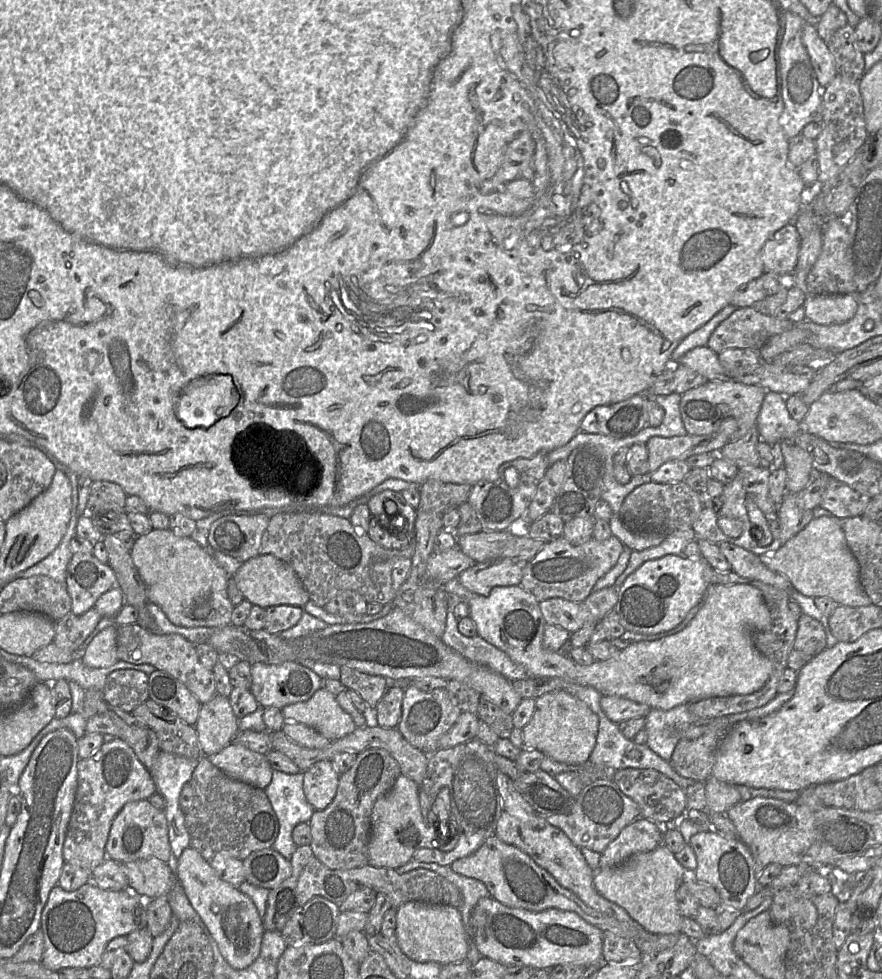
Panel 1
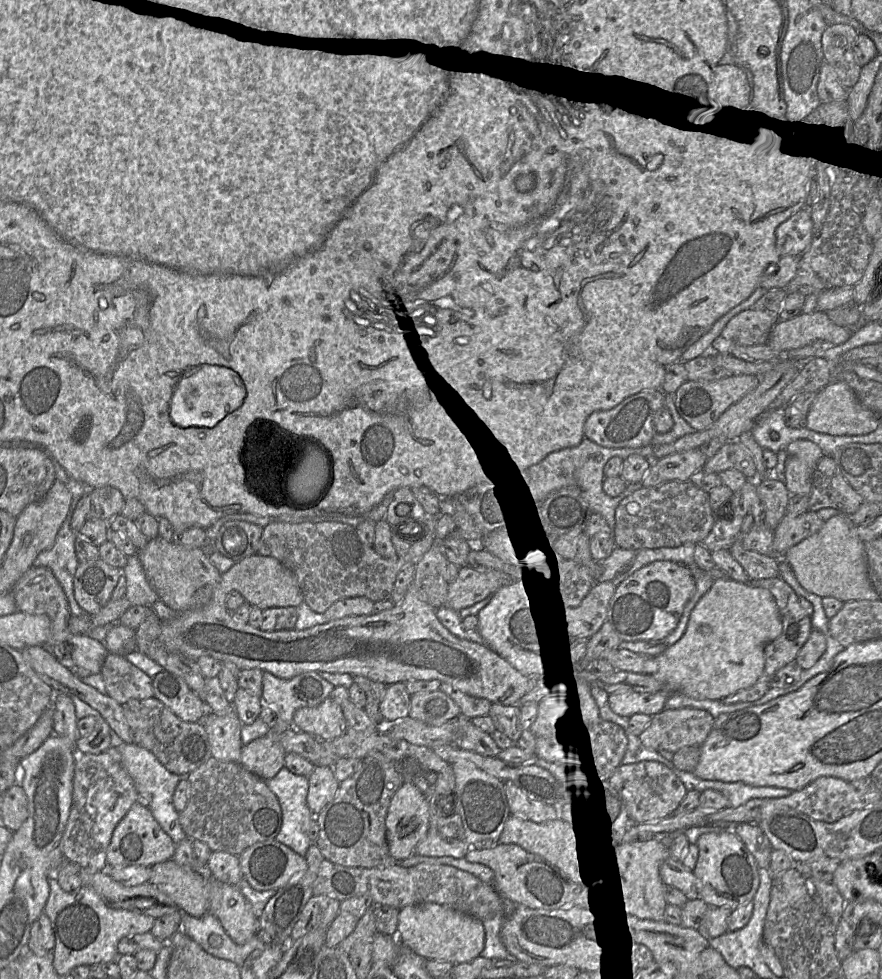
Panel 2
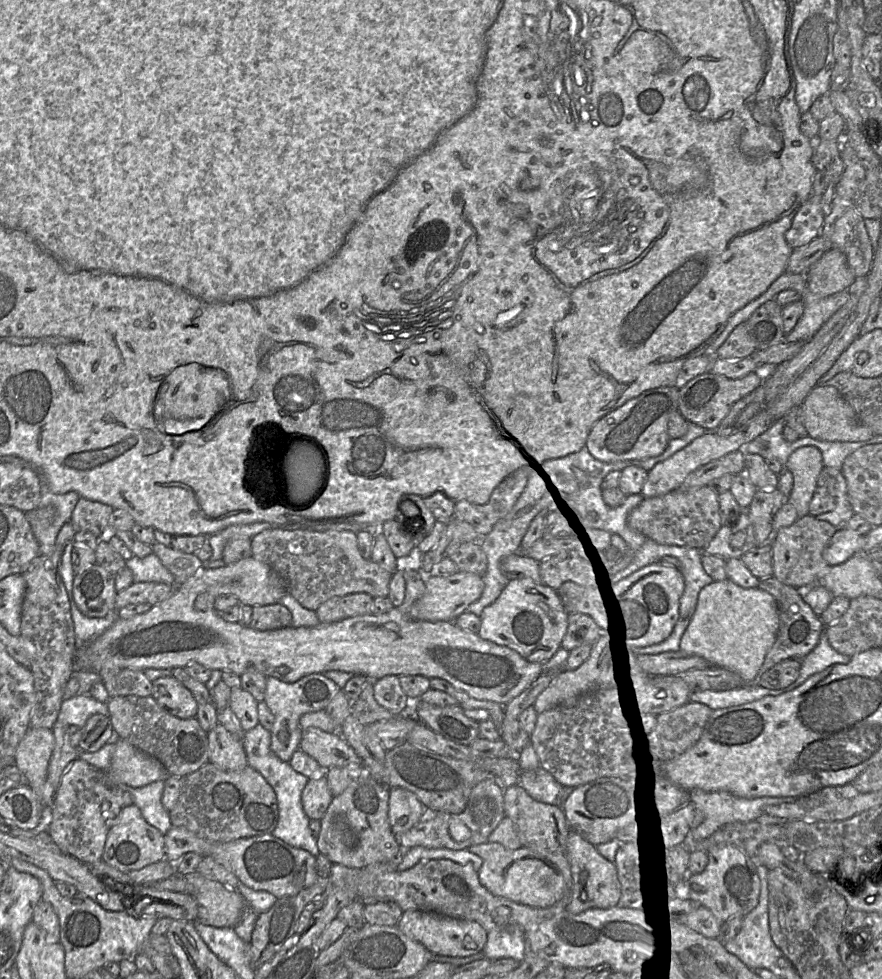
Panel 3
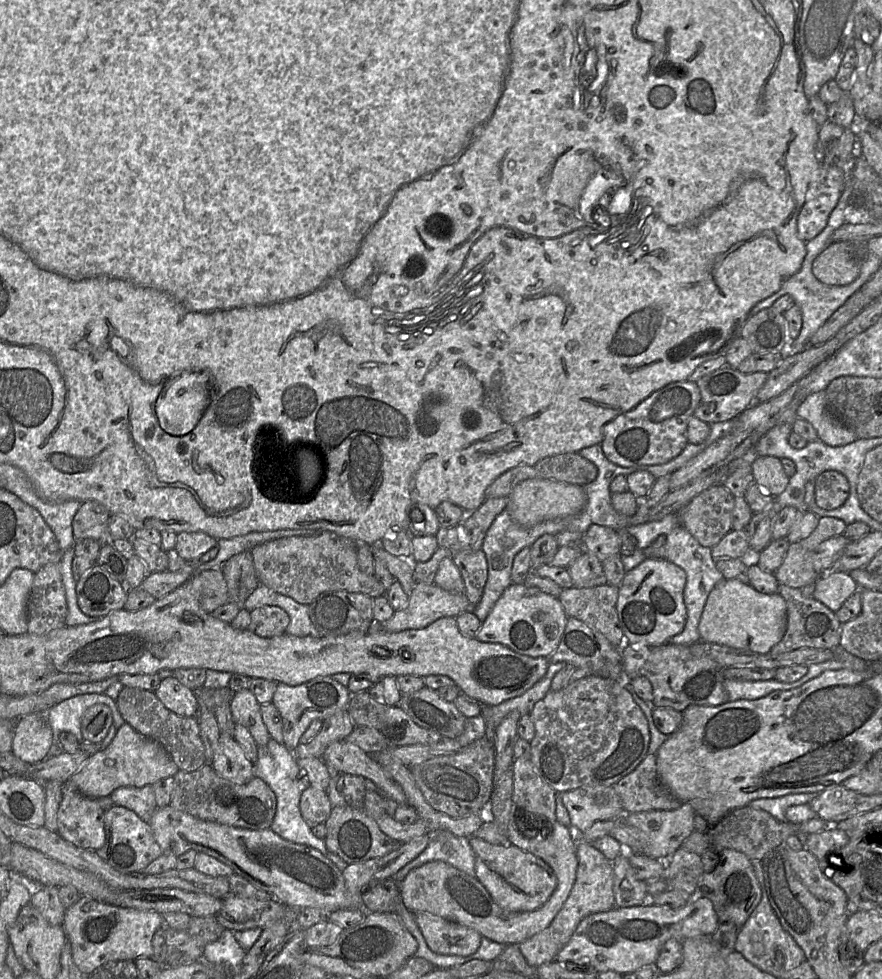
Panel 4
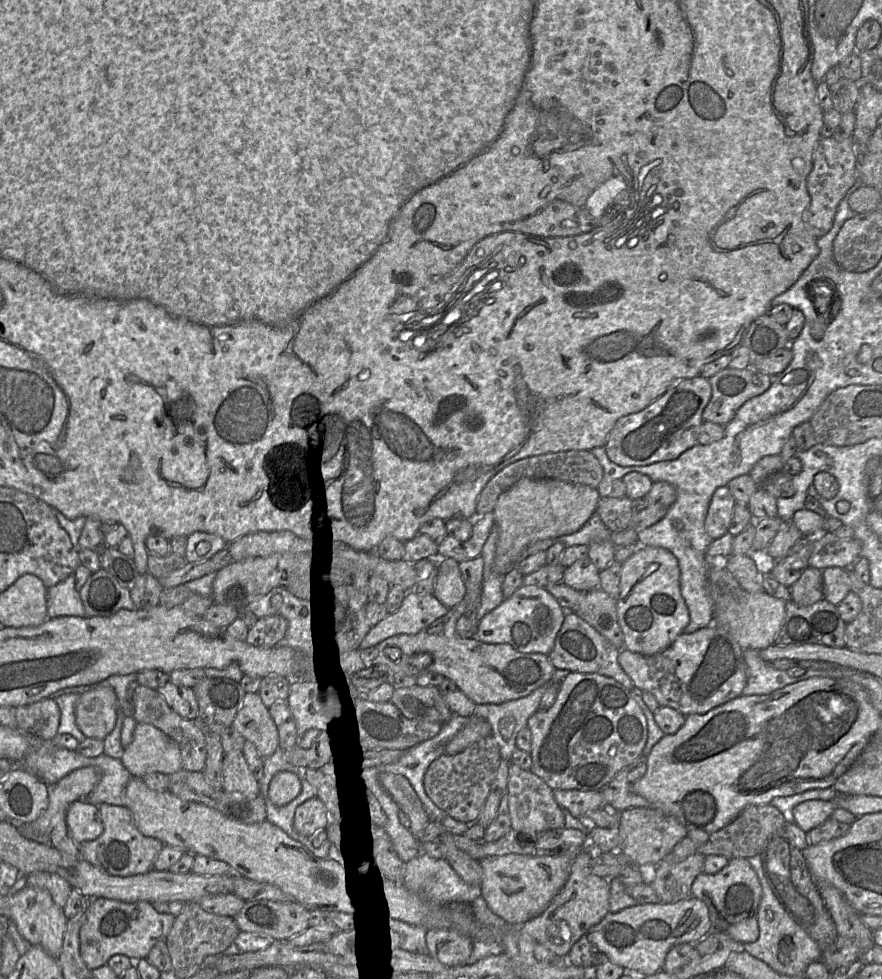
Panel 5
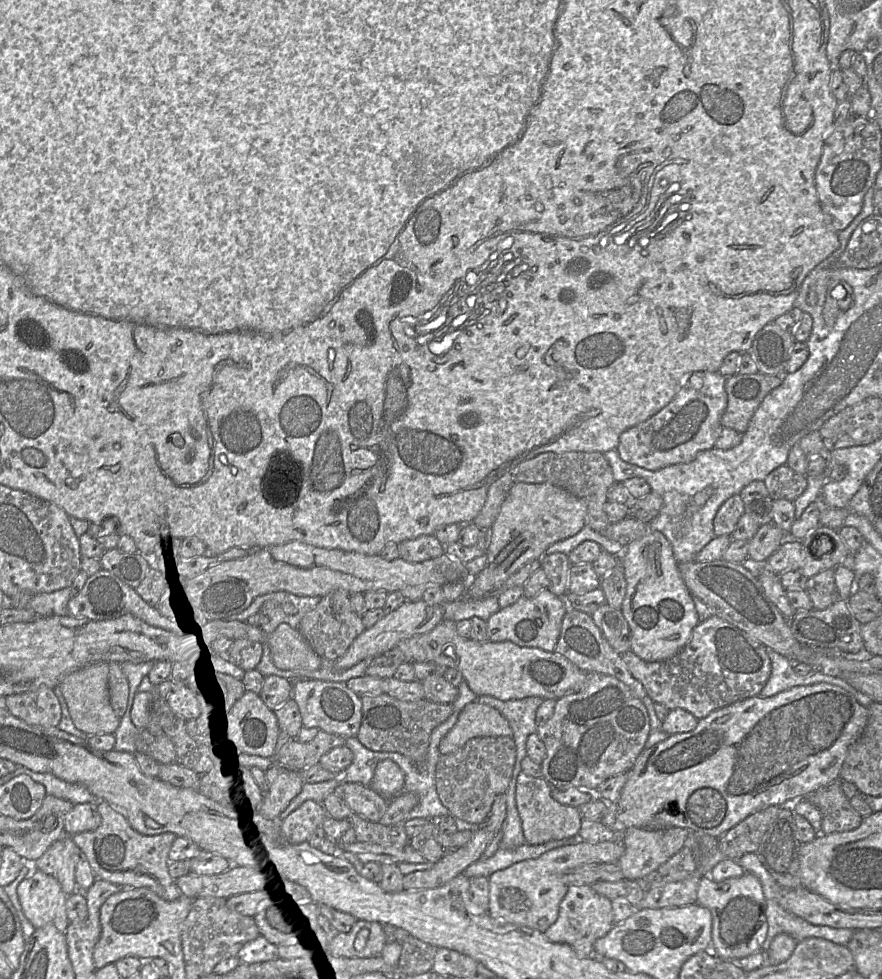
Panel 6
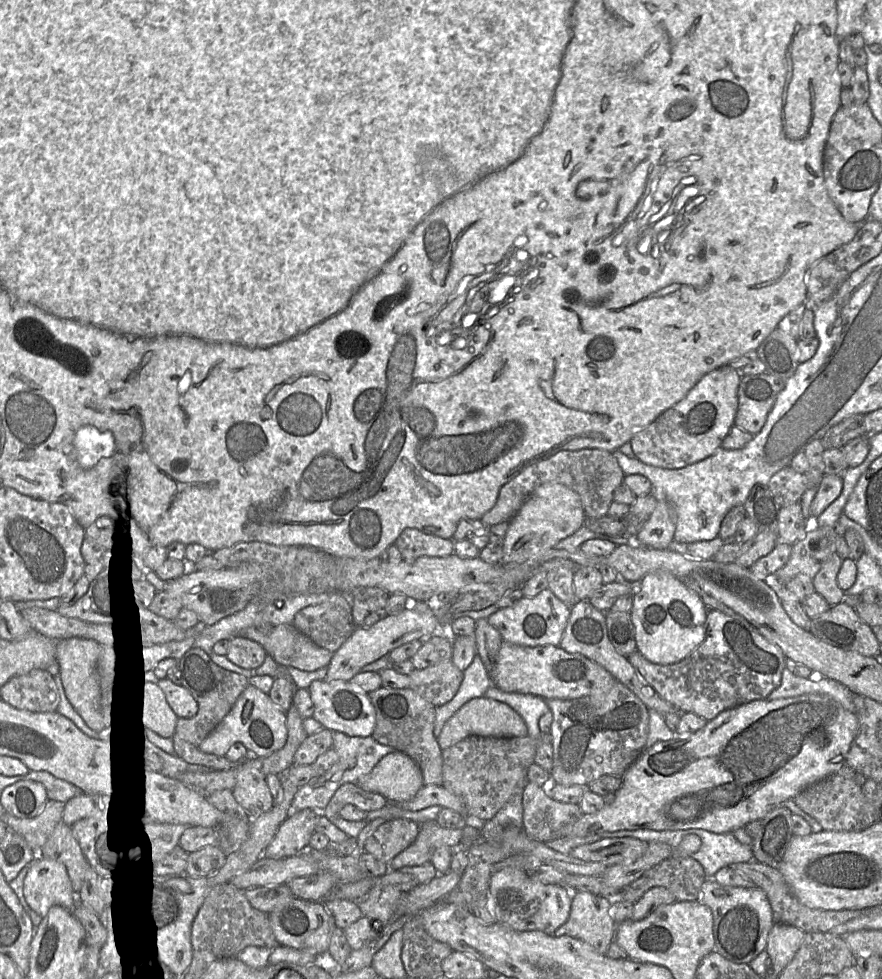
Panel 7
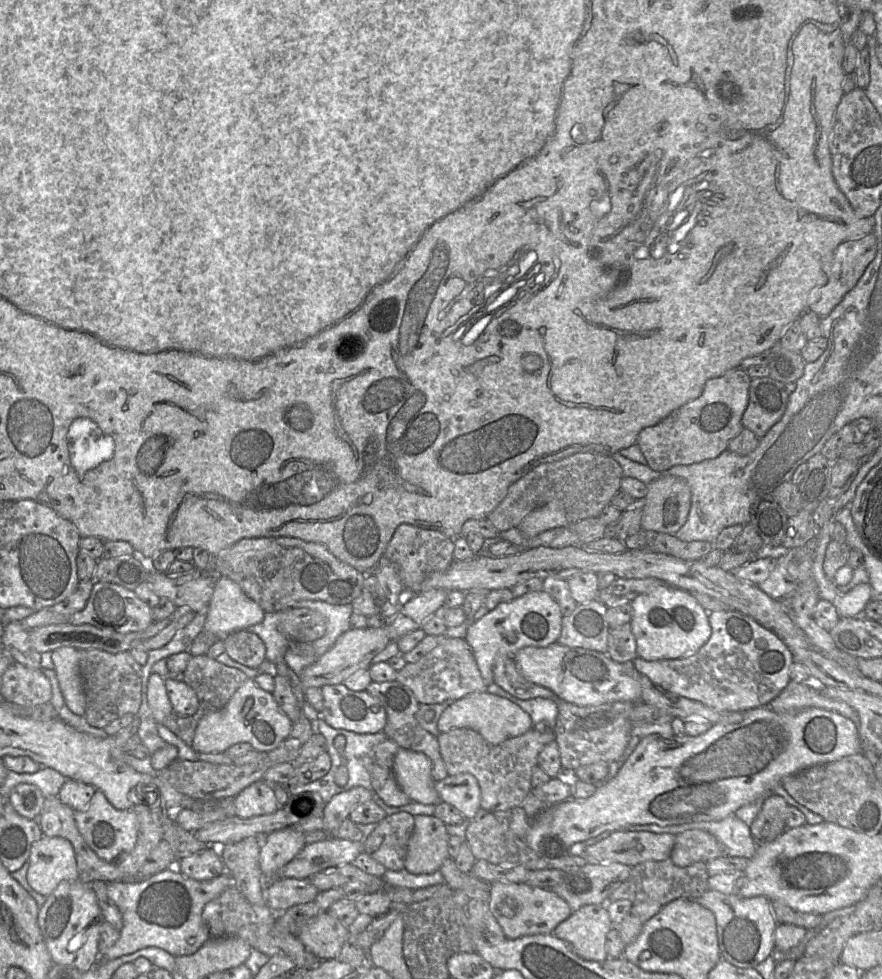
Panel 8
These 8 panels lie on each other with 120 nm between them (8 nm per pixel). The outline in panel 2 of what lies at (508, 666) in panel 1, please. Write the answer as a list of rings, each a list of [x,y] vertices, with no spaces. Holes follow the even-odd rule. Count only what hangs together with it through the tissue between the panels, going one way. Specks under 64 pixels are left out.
[[[488,597],[470,607],[458,611],[452,610],[446,606],[440,607],[436,610],[436,617],[442,626],[444,626],[454,636],[471,642],[478,647],[492,651],[492,649],[479,637],[477,631],[466,631],[461,624],[461,620],[465,617],[470,615],[476,616],[478,612],[486,606],[490,599],[491,597]]]

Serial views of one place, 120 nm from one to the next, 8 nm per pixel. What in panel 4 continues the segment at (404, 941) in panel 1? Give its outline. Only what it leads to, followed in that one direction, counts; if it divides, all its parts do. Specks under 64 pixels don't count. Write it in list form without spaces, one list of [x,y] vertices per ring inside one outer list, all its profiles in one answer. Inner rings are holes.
[[[426,912],[415,913],[415,919],[428,947],[436,954],[469,956],[480,947],[483,936],[472,928]]]

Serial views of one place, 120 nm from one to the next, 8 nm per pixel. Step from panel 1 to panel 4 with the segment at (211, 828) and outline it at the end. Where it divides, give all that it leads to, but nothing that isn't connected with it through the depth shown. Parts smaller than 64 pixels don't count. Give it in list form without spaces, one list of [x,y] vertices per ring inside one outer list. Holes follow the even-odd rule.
[[[206,763],[193,772],[178,771],[169,805],[196,818],[251,830],[270,828],[276,812],[276,796],[260,778],[246,784],[235,784],[221,778],[211,764]]]

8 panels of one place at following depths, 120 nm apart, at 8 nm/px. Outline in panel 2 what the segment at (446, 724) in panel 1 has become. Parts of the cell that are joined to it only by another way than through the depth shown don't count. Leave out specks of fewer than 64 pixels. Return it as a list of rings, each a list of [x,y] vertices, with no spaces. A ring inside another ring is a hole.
[[[438,690],[410,696],[408,716],[427,725],[441,726],[459,715],[459,707],[442,691]]]

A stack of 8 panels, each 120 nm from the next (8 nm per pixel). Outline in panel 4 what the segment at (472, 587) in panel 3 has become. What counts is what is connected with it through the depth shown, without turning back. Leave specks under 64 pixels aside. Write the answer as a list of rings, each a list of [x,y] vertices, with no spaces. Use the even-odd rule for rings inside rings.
[[[418,583],[409,594],[408,606],[378,625],[388,632],[422,629],[440,618],[457,617],[465,611],[471,611],[471,604],[464,593],[450,592],[434,583]]]

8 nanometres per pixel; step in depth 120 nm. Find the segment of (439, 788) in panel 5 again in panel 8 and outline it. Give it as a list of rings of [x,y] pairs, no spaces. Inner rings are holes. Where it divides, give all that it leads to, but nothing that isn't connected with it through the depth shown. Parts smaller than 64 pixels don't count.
[[[454,728],[438,735],[440,754],[449,775],[470,773],[480,786],[480,807],[487,812],[505,811],[521,806],[532,791],[531,778],[542,749],[555,741],[554,733],[540,733],[535,729],[509,738],[498,745],[489,743],[471,728]]]

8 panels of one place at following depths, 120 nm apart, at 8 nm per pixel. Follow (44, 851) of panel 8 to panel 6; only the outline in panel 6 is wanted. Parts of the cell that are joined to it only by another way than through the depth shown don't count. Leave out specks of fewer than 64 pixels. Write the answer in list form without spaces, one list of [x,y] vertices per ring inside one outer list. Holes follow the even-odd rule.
[[[30,860],[31,871],[17,888],[23,912],[38,929],[53,924],[65,932],[70,921],[66,913],[66,895],[53,876],[36,869],[36,860]]]

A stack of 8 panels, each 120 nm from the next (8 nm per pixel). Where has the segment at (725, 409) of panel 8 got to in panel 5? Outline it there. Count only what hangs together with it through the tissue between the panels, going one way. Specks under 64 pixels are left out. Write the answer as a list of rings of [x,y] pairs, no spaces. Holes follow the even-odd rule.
[[[700,375],[675,382],[646,408],[620,418],[608,435],[604,449],[619,466],[644,466],[677,459],[698,444],[702,413],[711,399],[711,384]]]

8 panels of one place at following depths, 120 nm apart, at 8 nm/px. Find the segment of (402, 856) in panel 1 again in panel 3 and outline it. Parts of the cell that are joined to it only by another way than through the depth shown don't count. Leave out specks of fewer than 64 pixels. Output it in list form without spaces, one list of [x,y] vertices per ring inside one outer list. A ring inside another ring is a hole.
[[[390,788],[388,818],[392,831],[399,837],[417,825],[424,813],[424,806],[416,796],[401,788]]]

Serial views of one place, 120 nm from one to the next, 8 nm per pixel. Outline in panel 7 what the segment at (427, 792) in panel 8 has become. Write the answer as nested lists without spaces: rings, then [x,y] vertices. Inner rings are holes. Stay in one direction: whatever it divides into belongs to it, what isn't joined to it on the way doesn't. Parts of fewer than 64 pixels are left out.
[[[395,750],[385,755],[356,785],[381,794],[388,802],[401,803],[412,799],[424,783],[417,763],[407,754]]]

